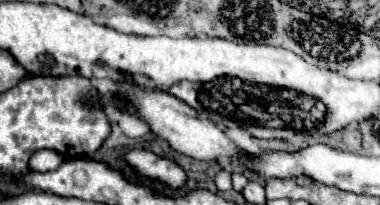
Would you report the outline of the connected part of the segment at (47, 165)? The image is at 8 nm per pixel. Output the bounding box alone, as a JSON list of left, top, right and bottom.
[29,149,63,173]

